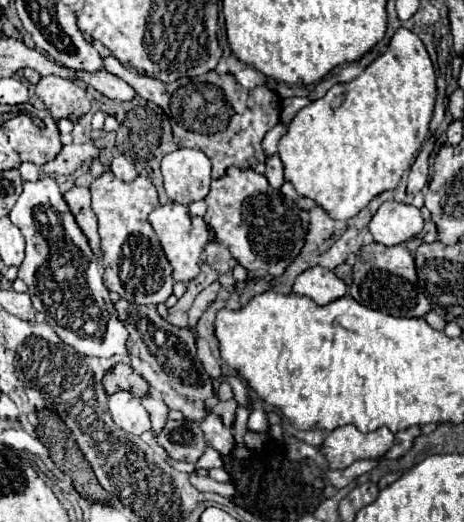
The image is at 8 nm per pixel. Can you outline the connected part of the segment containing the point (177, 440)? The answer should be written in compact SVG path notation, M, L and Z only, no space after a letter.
M166 421L164 429L154 435L154 441L176 461L196 463L206 449L206 441L198 423Z

